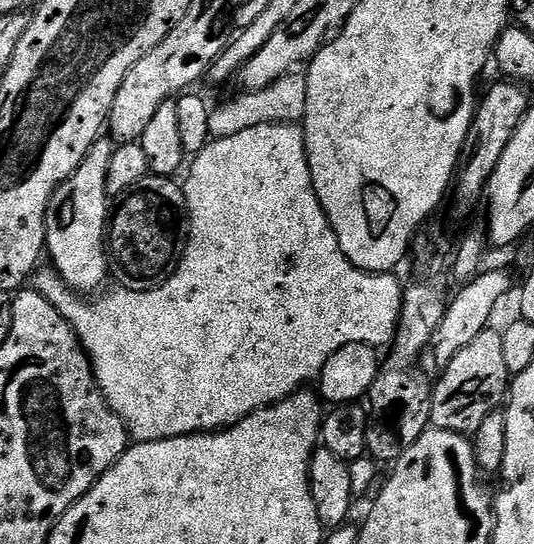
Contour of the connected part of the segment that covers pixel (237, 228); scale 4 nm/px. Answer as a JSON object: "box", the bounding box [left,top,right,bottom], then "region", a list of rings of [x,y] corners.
{"box":[33,73,404,443],"region":[[[292,73],[281,77],[273,85],[269,85],[260,91],[249,91],[239,93],[232,103],[227,103],[224,107],[215,107],[209,117],[209,133],[211,134],[211,142],[205,149],[201,149],[199,154],[190,160],[189,166],[186,168],[187,183],[182,184],[183,196],[187,198],[187,221],[189,230],[187,232],[187,248],[181,257],[181,261],[177,265],[177,269],[173,273],[173,277],[169,277],[169,281],[165,281],[160,287],[154,287],[148,291],[124,291],[122,289],[114,289],[108,295],[100,294],[96,303],[90,303],[90,298],[80,297],[76,292],[68,287],[64,279],[58,275],[53,269],[36,270],[33,276],[33,287],[41,293],[41,297],[45,297],[45,301],[49,301],[49,305],[53,305],[53,309],[57,309],[57,313],[61,313],[61,317],[65,317],[65,321],[75,330],[75,335],[79,339],[79,344],[83,346],[87,352],[91,367],[95,370],[95,384],[101,389],[101,393],[105,397],[107,404],[113,409],[113,413],[117,413],[117,417],[121,417],[121,421],[127,427],[128,436],[134,442],[148,443],[149,441],[165,441],[173,437],[181,437],[182,435],[202,435],[204,431],[222,431],[224,427],[231,427],[235,423],[239,423],[247,415],[252,415],[255,411],[260,411],[263,407],[271,407],[274,403],[279,403],[282,399],[287,399],[294,395],[296,391],[304,390],[310,381],[318,380],[320,371],[323,370],[325,361],[329,361],[329,357],[333,357],[333,353],[337,353],[337,349],[345,349],[345,345],[353,345],[354,343],[368,343],[376,349],[386,348],[395,341],[395,331],[399,328],[399,318],[401,317],[401,309],[403,308],[403,292],[404,284],[399,284],[398,274],[395,273],[376,273],[373,271],[363,271],[357,265],[353,265],[353,261],[349,261],[349,257],[345,257],[345,253],[341,253],[341,241],[337,241],[337,233],[333,233],[333,229],[329,225],[329,221],[325,217],[325,209],[321,209],[321,201],[317,201],[317,193],[313,189],[313,177],[309,169],[309,161],[307,160],[307,150],[305,149],[305,137],[303,136],[302,126],[296,125],[302,120],[305,113],[305,97],[307,96],[307,81],[302,74]]]}

